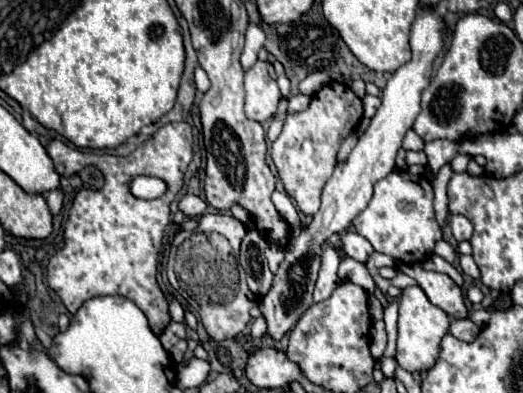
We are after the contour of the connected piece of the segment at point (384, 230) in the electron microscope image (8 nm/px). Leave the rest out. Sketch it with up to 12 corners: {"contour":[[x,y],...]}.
{"contour":[[393,171],[353,227],[413,265],[439,237],[425,175]]}

